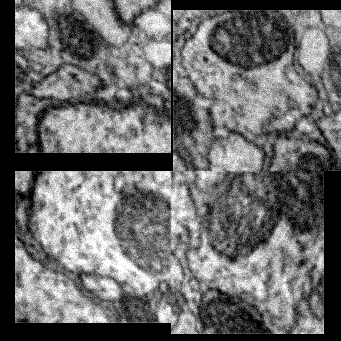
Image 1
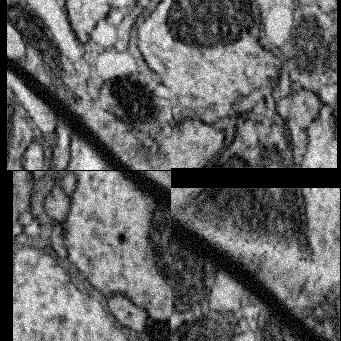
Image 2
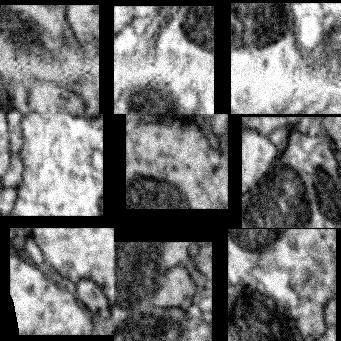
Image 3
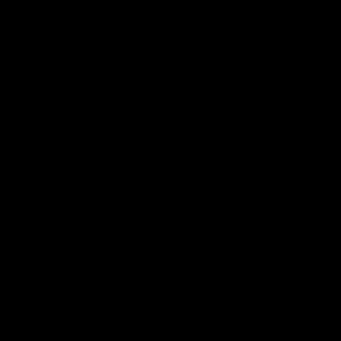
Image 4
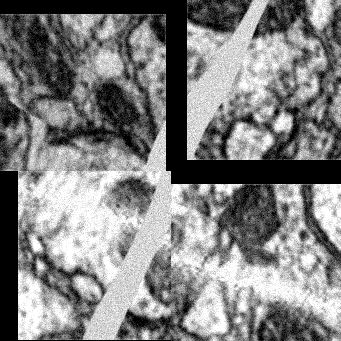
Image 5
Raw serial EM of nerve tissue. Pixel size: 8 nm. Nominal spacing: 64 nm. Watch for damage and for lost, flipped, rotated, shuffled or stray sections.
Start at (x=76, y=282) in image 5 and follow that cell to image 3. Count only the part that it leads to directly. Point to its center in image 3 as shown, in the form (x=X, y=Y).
(x=93, y=298)

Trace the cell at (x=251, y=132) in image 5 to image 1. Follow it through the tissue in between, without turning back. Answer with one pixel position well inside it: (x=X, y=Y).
(x=234, y=165)

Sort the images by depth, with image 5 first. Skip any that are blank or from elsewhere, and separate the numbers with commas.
5, 3, 2, 1

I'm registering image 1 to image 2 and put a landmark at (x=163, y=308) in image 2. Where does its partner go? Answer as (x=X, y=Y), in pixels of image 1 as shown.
(x=129, y=282)

